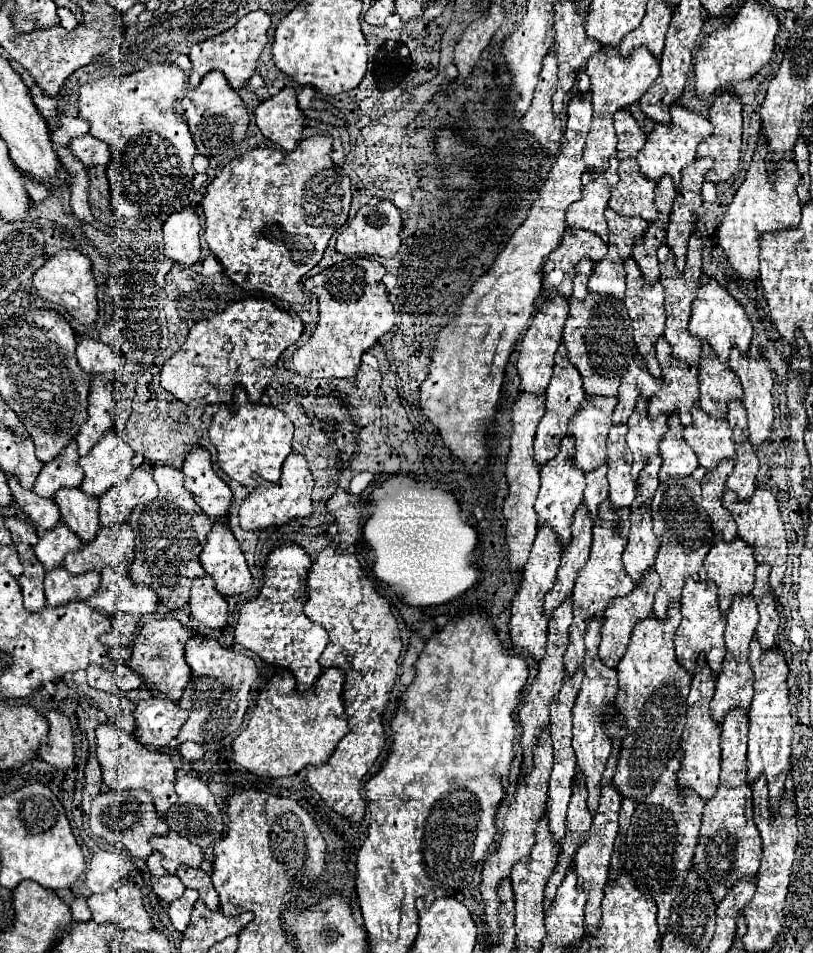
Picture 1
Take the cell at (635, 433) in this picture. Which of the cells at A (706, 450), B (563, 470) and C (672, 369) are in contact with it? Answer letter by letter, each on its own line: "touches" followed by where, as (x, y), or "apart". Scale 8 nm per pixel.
A: apart
B: apart
C: touches (656, 416)

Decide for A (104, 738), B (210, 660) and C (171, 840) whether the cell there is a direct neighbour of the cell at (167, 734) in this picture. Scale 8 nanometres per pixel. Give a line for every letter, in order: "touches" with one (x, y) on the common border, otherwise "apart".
A: touches (144, 744)
B: touches (185, 721)
C: apart

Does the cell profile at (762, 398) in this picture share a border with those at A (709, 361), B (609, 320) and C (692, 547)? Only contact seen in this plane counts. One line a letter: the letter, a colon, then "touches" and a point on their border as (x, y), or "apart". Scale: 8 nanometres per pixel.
A: touches (738, 379)
B: apart
C: apart

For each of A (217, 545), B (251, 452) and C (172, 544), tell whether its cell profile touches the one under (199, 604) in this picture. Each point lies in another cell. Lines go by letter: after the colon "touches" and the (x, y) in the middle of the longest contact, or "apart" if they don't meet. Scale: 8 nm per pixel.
A: touches (214, 586)
B: apart
C: touches (191, 586)

